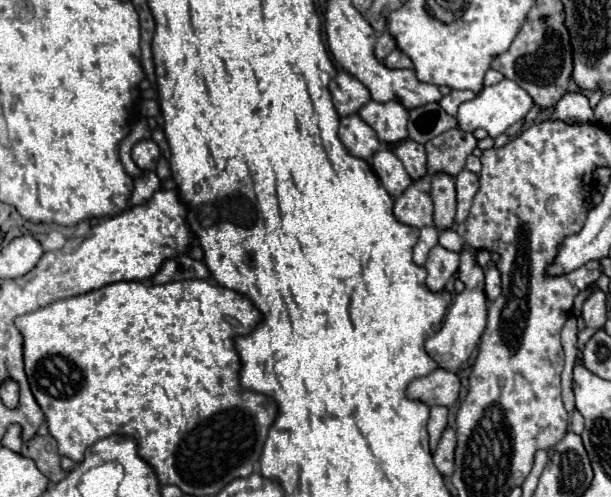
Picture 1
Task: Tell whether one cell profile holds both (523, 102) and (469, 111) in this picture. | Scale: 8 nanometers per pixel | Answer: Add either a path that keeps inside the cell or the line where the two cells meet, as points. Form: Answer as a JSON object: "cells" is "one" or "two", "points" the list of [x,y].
{"cells":"one","points":[[522,110]]}

